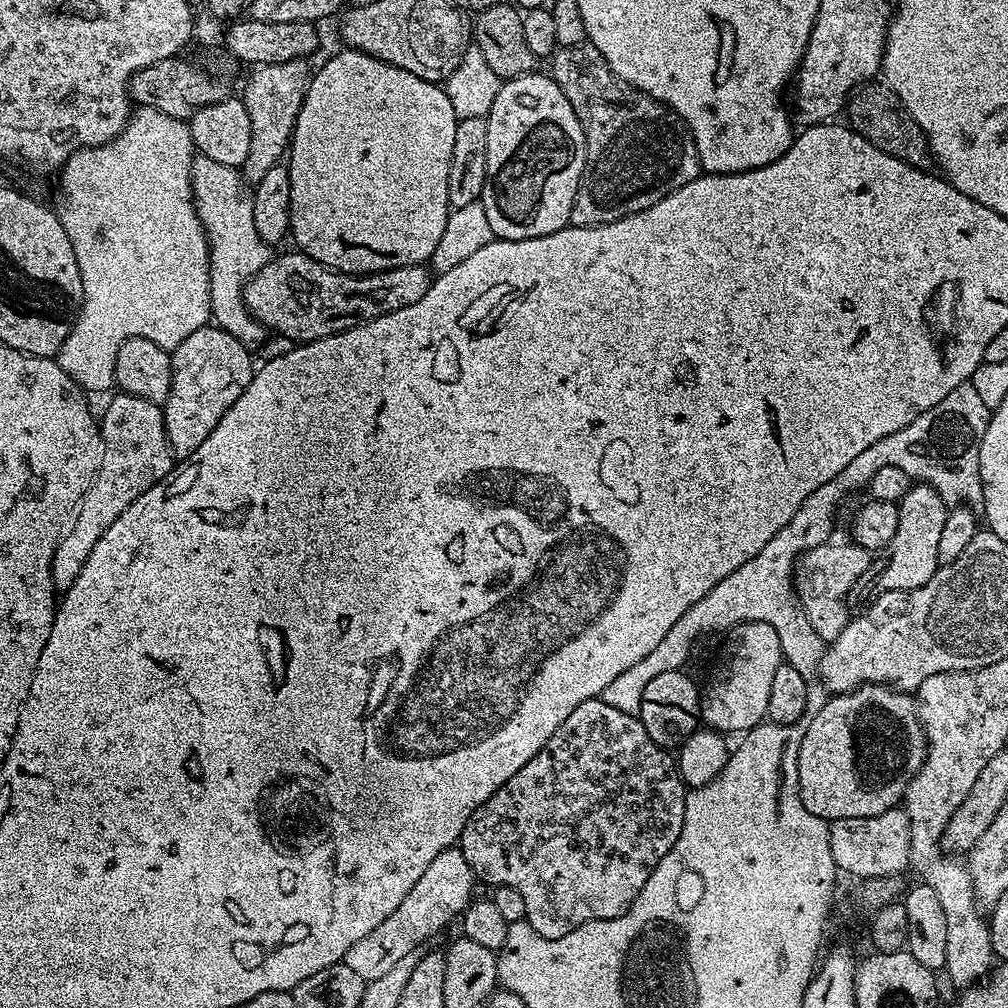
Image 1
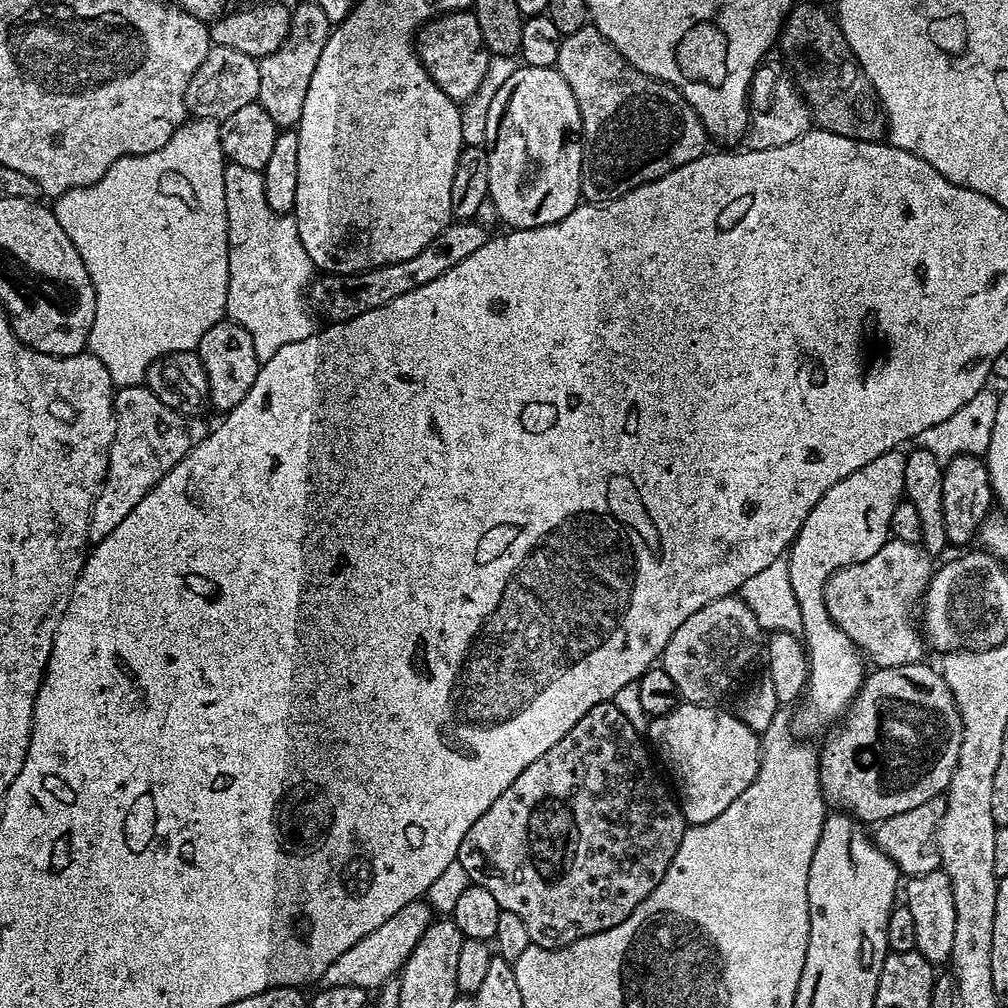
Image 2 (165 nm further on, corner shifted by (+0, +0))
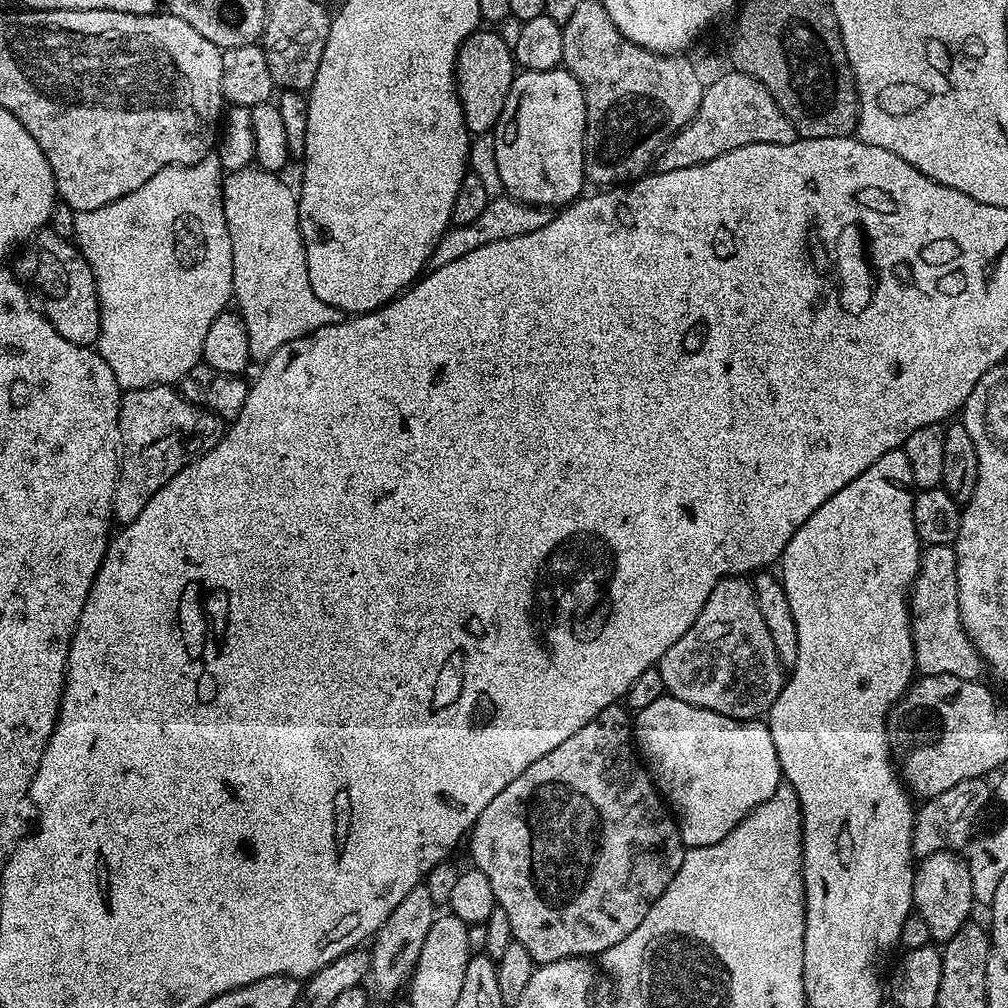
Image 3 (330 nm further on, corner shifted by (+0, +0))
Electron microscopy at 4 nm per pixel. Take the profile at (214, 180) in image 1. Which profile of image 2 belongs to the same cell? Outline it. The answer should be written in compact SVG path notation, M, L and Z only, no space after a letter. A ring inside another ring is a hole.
M225 163L224 181L230 258L226 316L250 334L254 354L263 362L274 358L282 346L302 342L302 338L310 338L317 332L318 323L306 299L314 280L314 265L310 254L306 254L306 246L302 246L302 238L298 238L295 215L270 210L263 172Z

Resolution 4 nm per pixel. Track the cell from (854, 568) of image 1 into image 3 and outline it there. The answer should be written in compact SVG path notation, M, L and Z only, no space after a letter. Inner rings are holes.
M929 544L920 553L920 573L910 593L912 618L912 641L916 651L916 671L920 676L950 674L954 678L980 680L986 665L972 639L966 634L958 606L958 574L956 573L956 550L950 544Z

